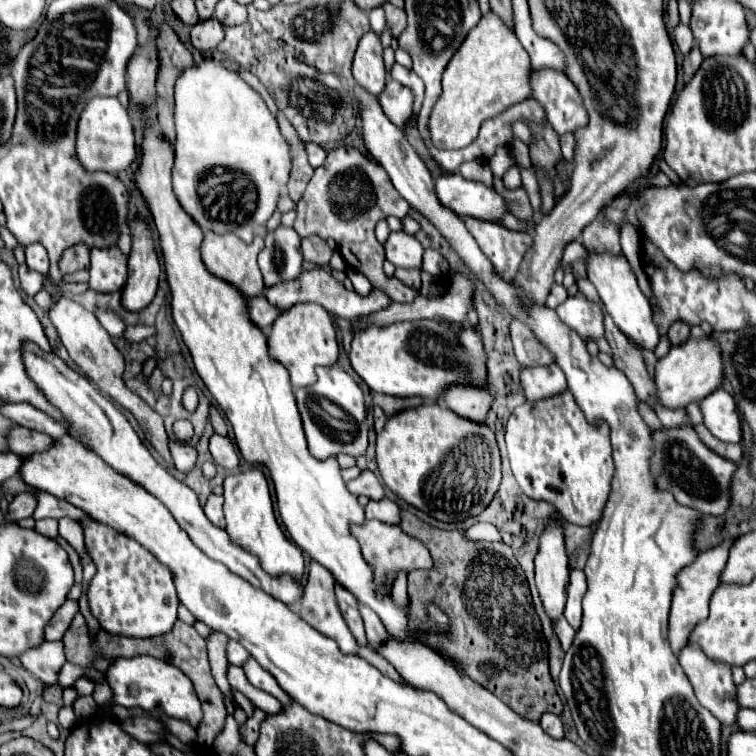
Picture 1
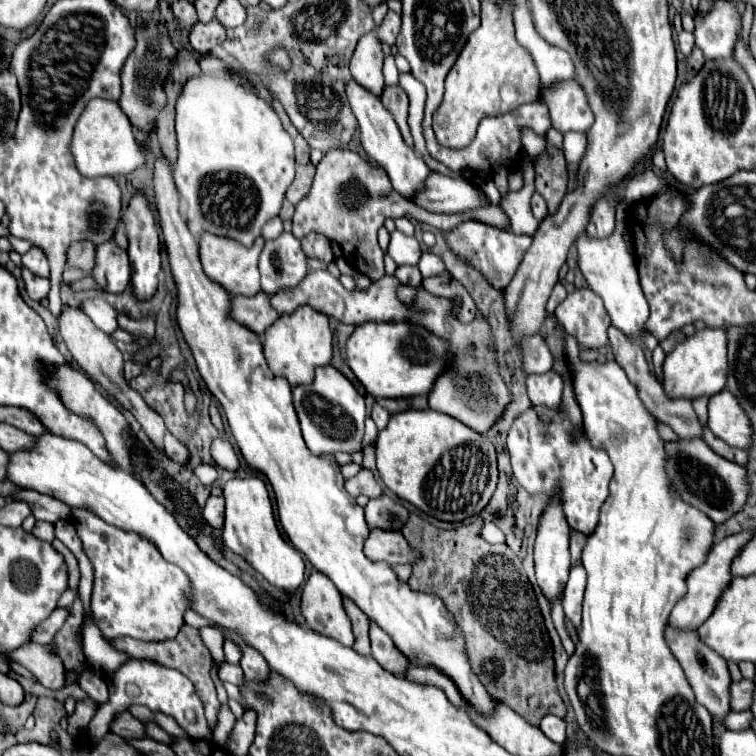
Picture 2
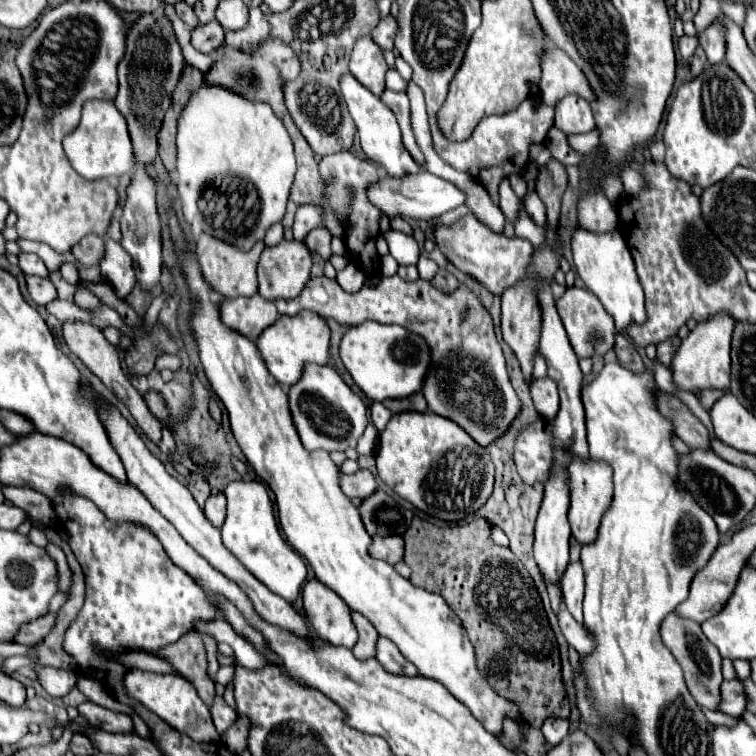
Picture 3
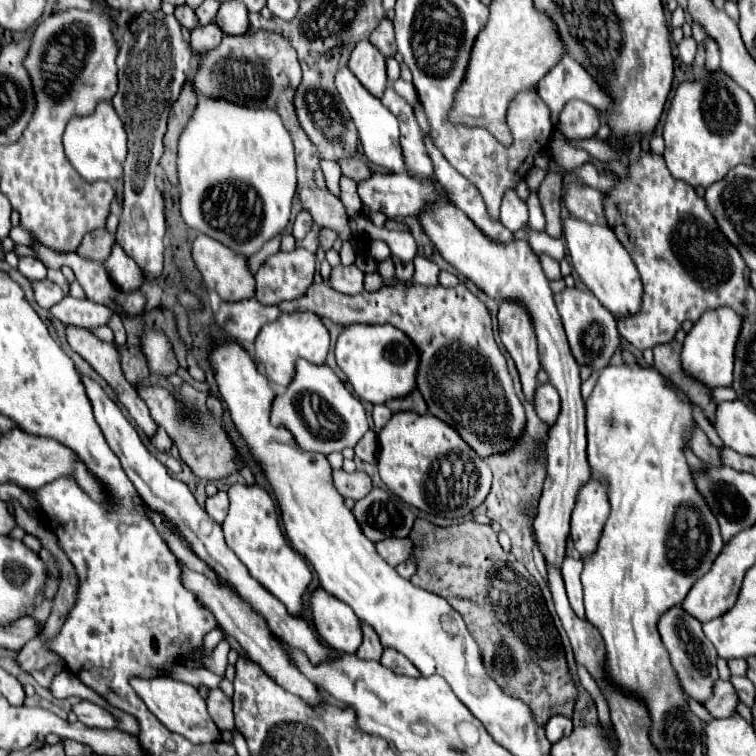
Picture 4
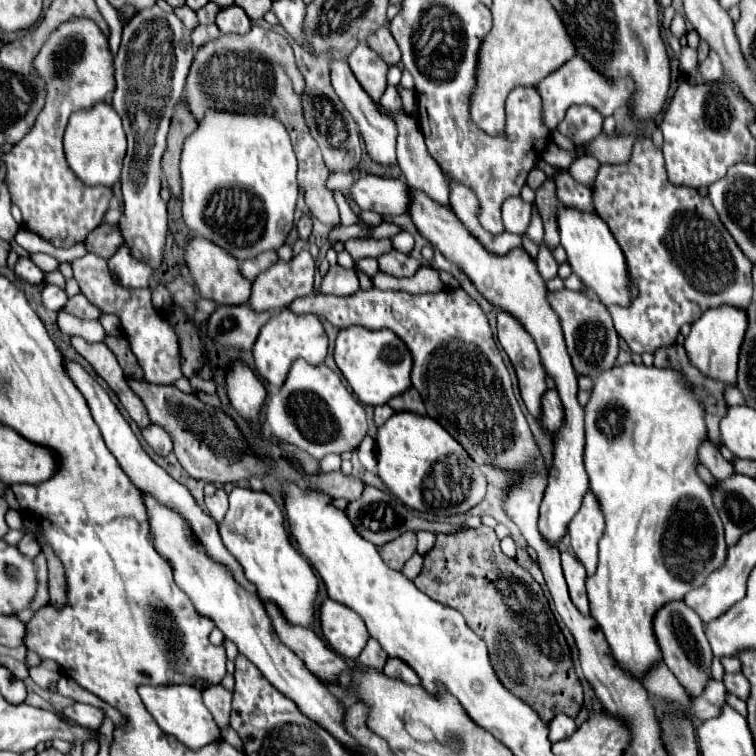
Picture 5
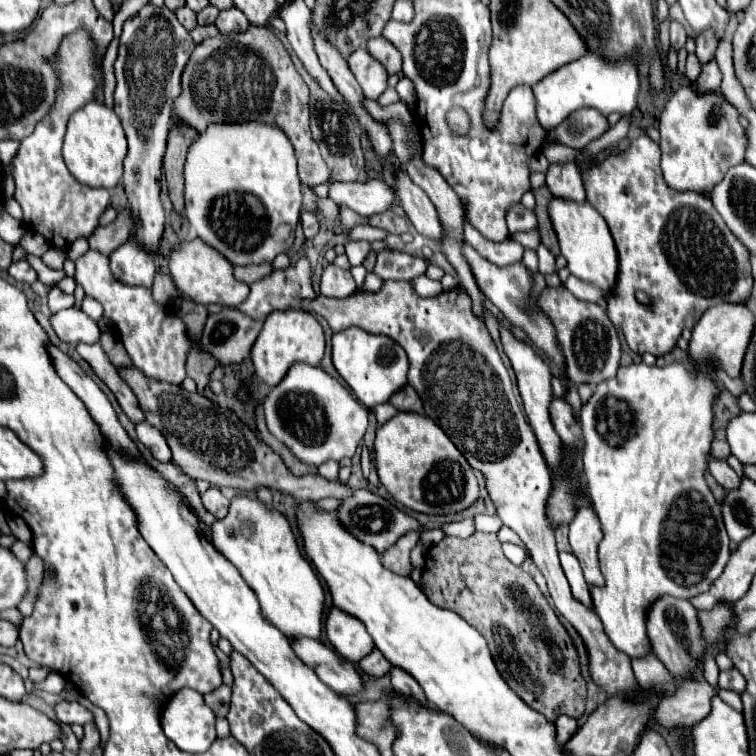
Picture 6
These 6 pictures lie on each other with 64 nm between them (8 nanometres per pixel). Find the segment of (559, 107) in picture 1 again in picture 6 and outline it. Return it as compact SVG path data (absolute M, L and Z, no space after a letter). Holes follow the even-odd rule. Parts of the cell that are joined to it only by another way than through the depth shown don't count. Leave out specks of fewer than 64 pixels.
M580 108L568 116L560 126L548 132L546 142L558 140L564 146L584 148L588 142L600 138L608 130L608 120L594 108Z

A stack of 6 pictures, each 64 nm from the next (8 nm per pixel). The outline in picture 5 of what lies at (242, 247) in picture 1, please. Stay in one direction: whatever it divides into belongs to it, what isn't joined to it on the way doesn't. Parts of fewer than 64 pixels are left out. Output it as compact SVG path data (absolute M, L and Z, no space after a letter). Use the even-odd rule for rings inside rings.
M196 236L188 244L184 260L186 260L186 266L188 266L202 298L216 300L218 304L244 304L244 302L248 302L248 296L252 294L252 288L250 288L252 282L242 276L242 272L238 268L238 260L232 260L232 256L228 256L224 252L224 248L212 244L210 240L204 240L202 236Z

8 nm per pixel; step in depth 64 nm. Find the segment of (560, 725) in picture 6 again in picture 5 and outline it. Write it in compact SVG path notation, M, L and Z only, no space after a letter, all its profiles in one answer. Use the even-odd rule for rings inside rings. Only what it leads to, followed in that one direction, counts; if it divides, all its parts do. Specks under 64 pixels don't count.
M558 714L550 724L548 724L548 728L550 728L550 742L558 742L558 740L564 740L564 738L568 738L570 734L574 734L574 730L576 730L576 724L574 724L574 718L570 718L570 716L566 716L566 714Z

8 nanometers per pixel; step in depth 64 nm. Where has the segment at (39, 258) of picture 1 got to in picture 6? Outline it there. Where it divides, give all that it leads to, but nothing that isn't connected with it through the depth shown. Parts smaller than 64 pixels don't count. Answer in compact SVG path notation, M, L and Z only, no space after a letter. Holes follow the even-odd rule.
M26 260L12 262L12 264L10 264L10 268L8 268L8 272L10 272L10 276L12 276L12 278L16 278L16 280L20 280L20 282L28 282L28 284L32 284L32 282L36 282L36 280L38 280L36 270L34 270Z

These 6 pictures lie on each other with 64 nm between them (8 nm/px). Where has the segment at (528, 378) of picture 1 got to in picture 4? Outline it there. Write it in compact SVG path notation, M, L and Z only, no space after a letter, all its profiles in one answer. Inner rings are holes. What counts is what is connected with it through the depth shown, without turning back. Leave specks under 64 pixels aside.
M550 382L548 384L540 384L536 388L534 408L536 408L536 414L540 416L540 420L546 422L548 426L552 422L556 422L558 412L560 412L560 396L558 396L556 388Z

